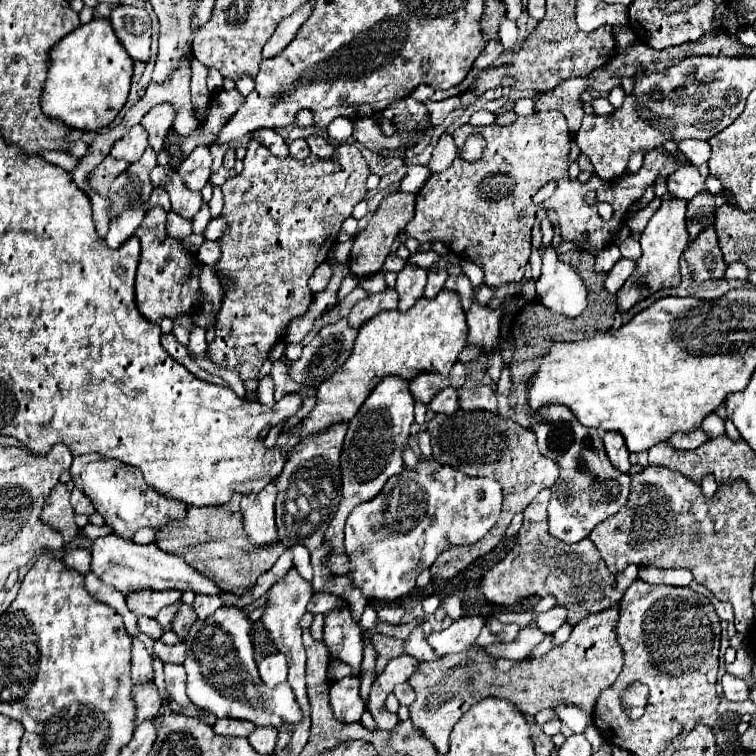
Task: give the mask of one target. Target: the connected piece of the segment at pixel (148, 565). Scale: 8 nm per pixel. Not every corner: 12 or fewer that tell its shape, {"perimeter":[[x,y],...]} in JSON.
{"perimeter":[[117,534],[95,540],[93,574],[123,594],[225,594],[183,558]]}

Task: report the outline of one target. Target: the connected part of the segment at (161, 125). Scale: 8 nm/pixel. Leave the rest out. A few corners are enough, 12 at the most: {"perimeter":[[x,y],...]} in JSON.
{"perimeter":[[157,104],[143,116],[149,146],[155,152],[165,148],[175,108]]}

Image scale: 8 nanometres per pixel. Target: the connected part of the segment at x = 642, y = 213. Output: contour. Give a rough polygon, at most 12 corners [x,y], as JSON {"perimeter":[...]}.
{"perimeter":[[661,198],[637,210],[629,220],[631,232],[641,232],[659,210]]}

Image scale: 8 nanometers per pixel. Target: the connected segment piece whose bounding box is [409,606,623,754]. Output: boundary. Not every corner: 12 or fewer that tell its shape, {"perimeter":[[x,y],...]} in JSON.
{"perimeter":[[619,608],[535,660],[481,650],[423,662],[413,724],[439,754],[483,698],[593,714],[623,668]]}

